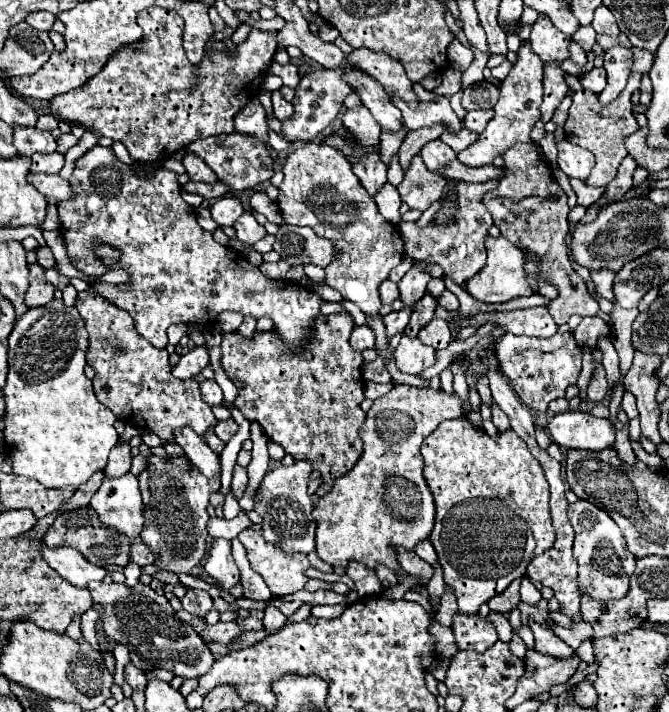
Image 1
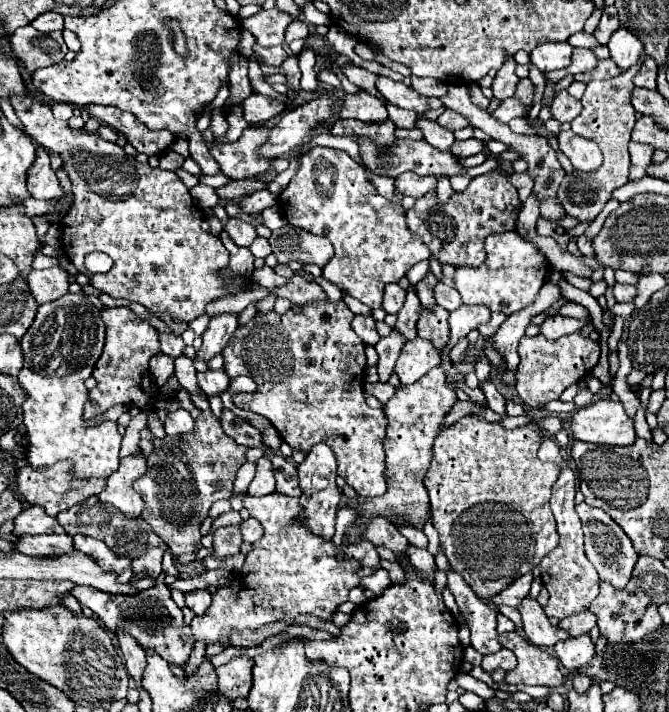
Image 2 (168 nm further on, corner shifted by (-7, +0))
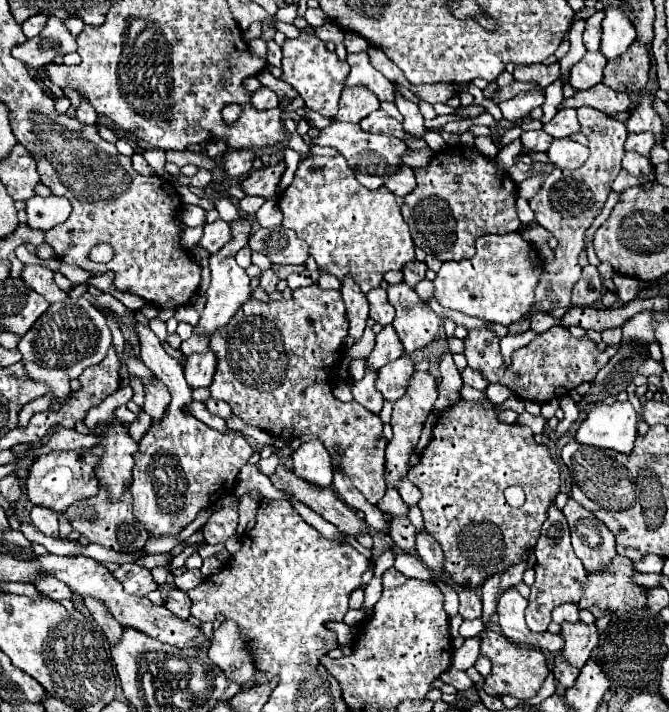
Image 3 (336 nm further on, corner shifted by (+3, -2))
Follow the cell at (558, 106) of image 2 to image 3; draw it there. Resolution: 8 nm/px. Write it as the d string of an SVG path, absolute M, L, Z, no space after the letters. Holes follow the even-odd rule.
M560 109L554 119L542 127L548 135L552 135L554 139L562 139L562 137L570 137L574 133L580 131L580 123L576 117L574 109Z

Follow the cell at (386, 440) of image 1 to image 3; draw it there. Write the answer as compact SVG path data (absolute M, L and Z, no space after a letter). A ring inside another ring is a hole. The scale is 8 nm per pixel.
M416 371L416 375L412 375L412 379L408 383L406 395L398 403L394 403L394 411L392 411L394 439L386 447L386 483L390 483L390 485L396 487L398 479L408 473L410 455L412 455L418 439L420 439L420 431L422 431L422 425L424 425L426 417L434 409L434 401L436 399L438 399L438 385L436 385L434 377L430 373Z

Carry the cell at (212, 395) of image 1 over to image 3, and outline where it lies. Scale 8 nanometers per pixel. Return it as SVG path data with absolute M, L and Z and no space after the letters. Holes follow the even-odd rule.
M208 349L206 353L188 355L188 361L184 365L186 381L192 389L210 387L214 371L216 371L216 355L214 355L212 349Z

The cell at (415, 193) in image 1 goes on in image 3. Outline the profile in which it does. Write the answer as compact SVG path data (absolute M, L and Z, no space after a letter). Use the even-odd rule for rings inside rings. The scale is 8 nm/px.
M400 163L400 171L396 171L396 175L390 175L388 183L384 183L384 187L388 187L394 195L408 195L414 187L416 187L416 179L414 179L414 171L410 167L406 167L404 163Z

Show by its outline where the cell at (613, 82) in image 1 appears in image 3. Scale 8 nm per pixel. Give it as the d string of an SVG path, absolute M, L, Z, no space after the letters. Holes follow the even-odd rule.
M610 5L602 21L602 47L606 59L616 59L622 55L630 43L636 39L636 29L622 5Z

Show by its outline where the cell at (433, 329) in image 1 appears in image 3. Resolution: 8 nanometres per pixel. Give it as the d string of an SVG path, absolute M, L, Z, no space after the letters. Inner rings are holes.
M406 283L390 285L388 303L396 309L394 329L406 353L426 347L440 329L440 317Z

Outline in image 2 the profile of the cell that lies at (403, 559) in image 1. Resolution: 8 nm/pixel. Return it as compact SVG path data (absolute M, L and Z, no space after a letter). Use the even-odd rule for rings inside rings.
M376 517L366 525L364 539L372 541L376 547L386 547L400 557L406 553L406 549L410 545L406 541L406 537L402 537L402 533L390 521L386 521L382 517Z

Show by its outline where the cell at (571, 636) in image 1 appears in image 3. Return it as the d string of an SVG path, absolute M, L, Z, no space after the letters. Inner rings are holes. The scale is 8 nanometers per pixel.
M566 603L566 605L560 605L552 611L552 621L554 623L564 623L564 621L578 621L580 615L578 615L578 607L572 605L572 603Z

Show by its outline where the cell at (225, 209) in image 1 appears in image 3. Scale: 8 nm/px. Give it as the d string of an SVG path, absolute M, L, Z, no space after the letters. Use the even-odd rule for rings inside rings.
M244 197L242 201L240 201L240 211L242 213L246 213L246 215L254 215L262 205L266 203L266 199L260 199L260 197Z

